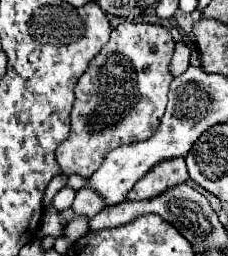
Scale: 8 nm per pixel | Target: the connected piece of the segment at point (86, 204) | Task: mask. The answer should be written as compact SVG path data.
M85 188L77 190L73 206L71 206L71 210L75 214L81 212L81 214L89 214L89 216L95 216L101 208L103 208L101 198L97 198L97 194L93 194L93 190L85 190Z

